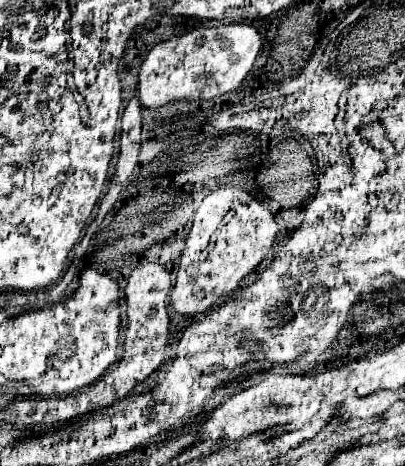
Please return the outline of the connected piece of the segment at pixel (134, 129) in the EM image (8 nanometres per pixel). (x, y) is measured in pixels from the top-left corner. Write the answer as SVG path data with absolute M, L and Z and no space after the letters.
M130 99L130 103L126 105L124 111L124 119L126 119L126 129L130 133L130 143L132 147L140 147L140 131L142 131L142 115L140 115L140 103L138 99Z

